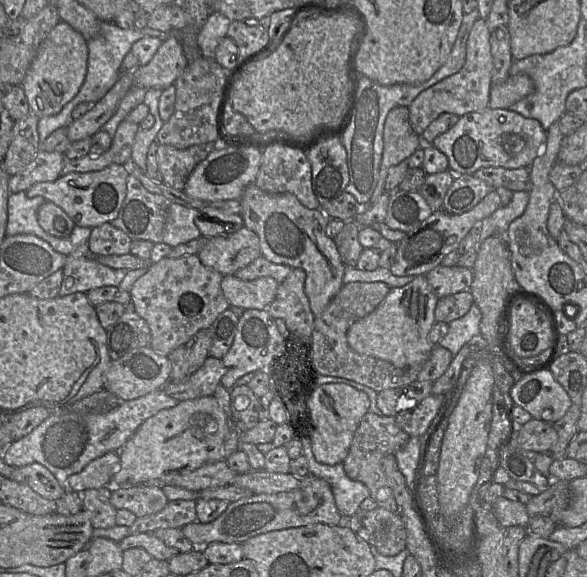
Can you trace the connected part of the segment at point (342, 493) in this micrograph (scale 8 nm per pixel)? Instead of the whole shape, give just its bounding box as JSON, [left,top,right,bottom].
[301,431,370,516]

